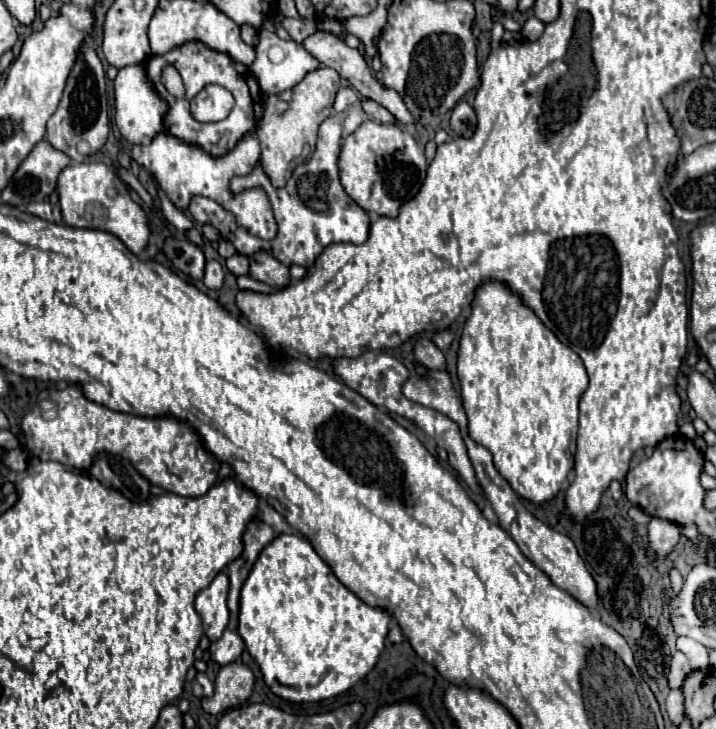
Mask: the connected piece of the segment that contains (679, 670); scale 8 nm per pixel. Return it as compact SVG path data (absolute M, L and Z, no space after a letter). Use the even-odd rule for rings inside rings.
M676 652L672 656L672 664L670 664L670 674L668 674L668 684L670 688L680 688L684 678L692 672L690 664L688 664L688 658L682 654L682 652Z

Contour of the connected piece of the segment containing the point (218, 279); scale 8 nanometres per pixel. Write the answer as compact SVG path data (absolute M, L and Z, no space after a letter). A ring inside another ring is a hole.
M208 260L206 262L206 270L204 270L204 284L212 290L218 290L224 282L224 268L220 266L220 262L216 260Z

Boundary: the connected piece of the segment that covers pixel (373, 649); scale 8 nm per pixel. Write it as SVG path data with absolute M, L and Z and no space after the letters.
M278 534L258 556L240 592L238 634L246 642L250 656L258 662L268 688L292 702L318 702L338 696L362 680L384 650L390 612L364 604L350 592L314 552L304 536Z

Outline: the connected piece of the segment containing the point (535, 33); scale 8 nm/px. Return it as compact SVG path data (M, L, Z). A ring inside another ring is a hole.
M530 16L530 18L524 22L522 30L520 30L520 34L522 34L524 38L528 38L530 42L538 40L542 32L544 32L544 24L542 24L538 18L534 18L534 16Z

